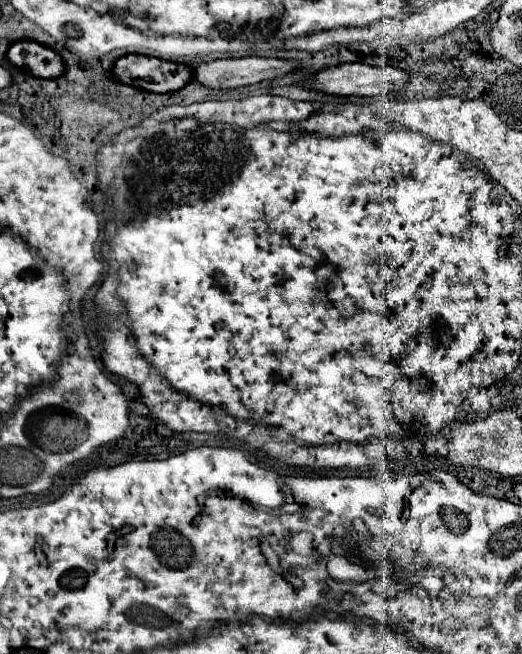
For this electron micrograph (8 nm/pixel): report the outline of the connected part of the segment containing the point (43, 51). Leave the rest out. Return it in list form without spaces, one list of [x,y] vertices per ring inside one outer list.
[[[19,40],[11,44],[7,50],[7,60],[17,68],[27,66],[27,74],[37,78],[57,78],[63,74],[63,62],[59,54],[33,40]]]

